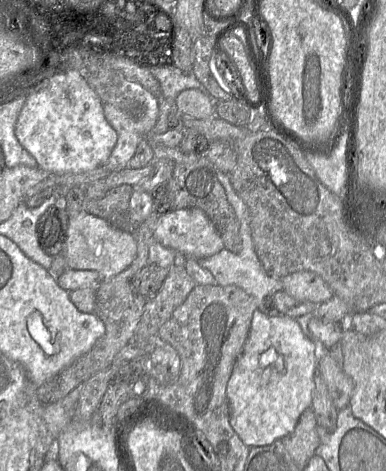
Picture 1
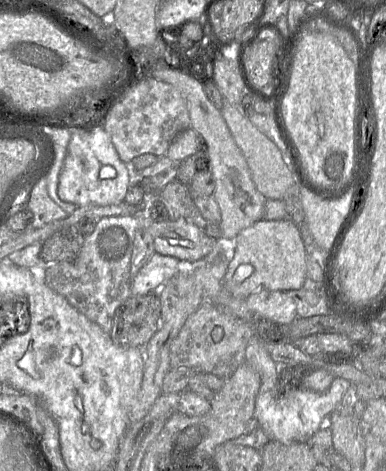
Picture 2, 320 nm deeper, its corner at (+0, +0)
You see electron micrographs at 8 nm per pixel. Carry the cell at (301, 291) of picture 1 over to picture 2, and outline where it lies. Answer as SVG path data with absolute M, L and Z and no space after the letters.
M261 290L250 294L245 303L259 317L289 326L298 317L294 300L284 291Z

